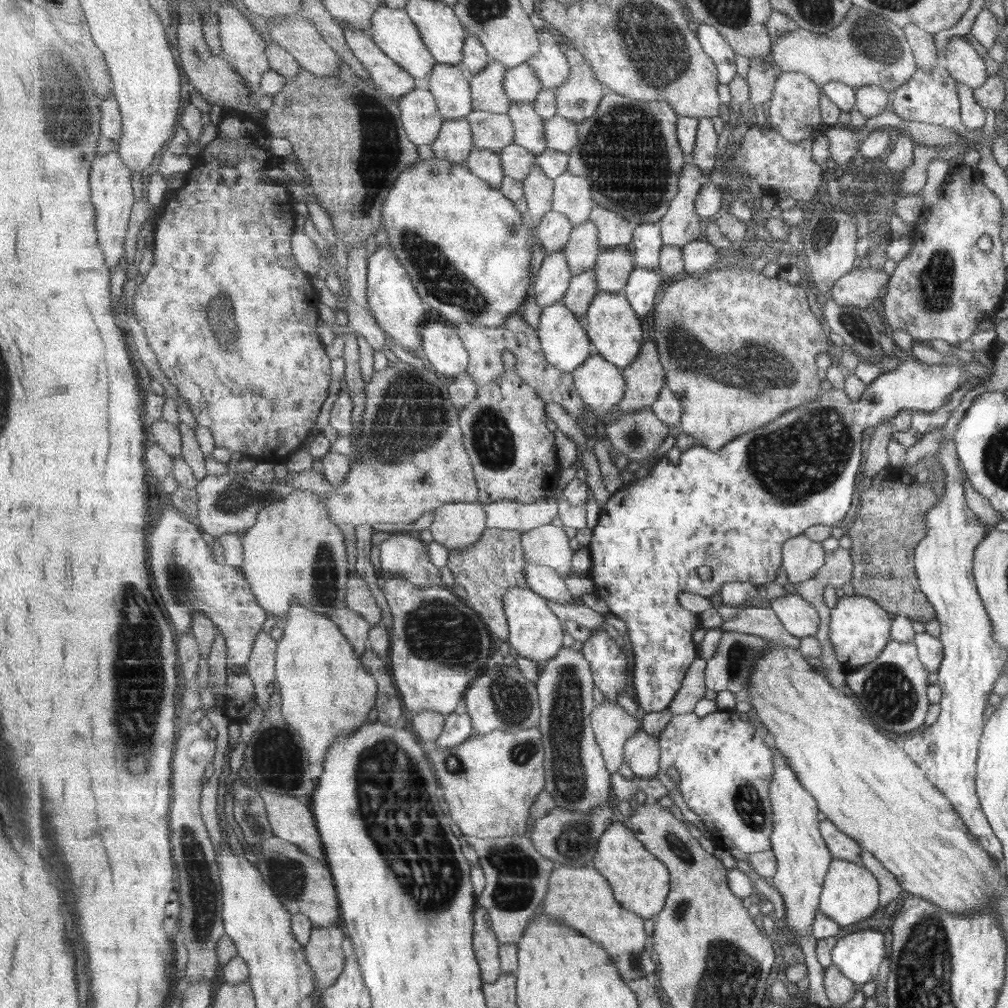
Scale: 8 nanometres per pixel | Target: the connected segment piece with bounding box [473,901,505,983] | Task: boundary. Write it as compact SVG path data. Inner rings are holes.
M476 903L475 928L473 928L474 950L480 962L484 982L497 982L505 971L500 961L500 942L493 931L492 918L489 911Z

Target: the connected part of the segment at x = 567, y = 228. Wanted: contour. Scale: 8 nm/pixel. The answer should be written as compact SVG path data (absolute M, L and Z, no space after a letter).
M557 211L548 212L541 220L535 234L540 238L546 254L564 251L572 237L574 224L565 214Z

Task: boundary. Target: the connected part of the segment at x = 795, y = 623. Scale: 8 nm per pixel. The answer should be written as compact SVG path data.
M787 594L770 601L785 628L797 638L817 636L821 617L819 609L799 594Z

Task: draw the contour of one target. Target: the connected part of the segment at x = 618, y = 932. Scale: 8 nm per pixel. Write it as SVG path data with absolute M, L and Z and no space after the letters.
M557 866L552 872L544 902L545 912L543 913L551 918L557 918L561 924L575 928L581 934L605 946L605 950L613 954L613 962L616 962L625 981L643 977L651 978L657 964L651 960L651 954L645 950L647 938L649 938L645 932L645 920L636 912L621 906L611 883L600 870L594 866Z

